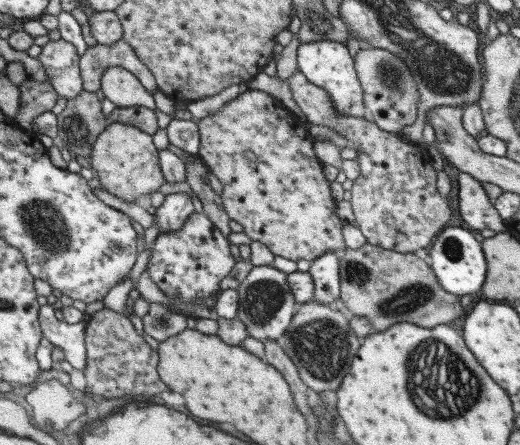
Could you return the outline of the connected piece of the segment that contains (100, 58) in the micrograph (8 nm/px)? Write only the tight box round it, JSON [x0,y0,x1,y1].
[78,39,157,93]

